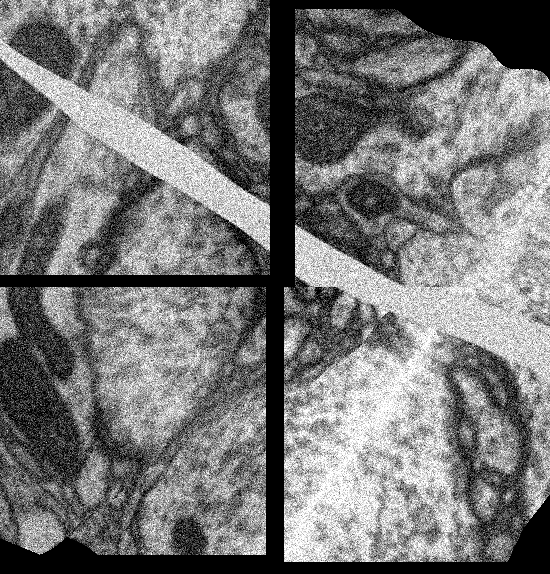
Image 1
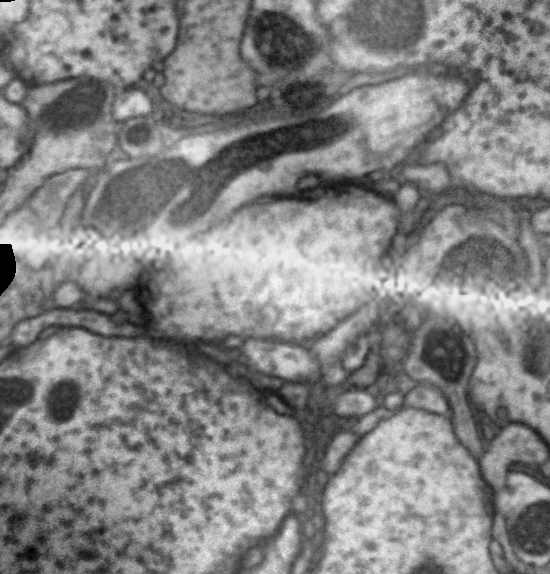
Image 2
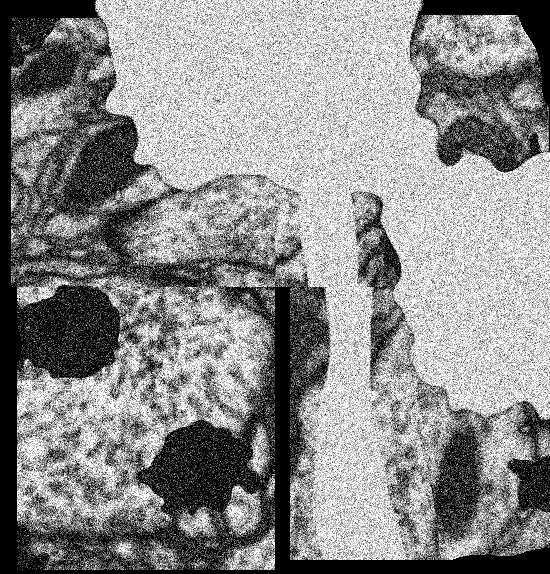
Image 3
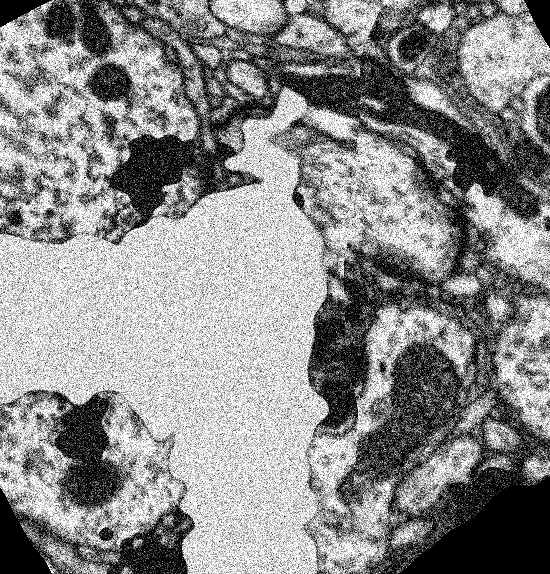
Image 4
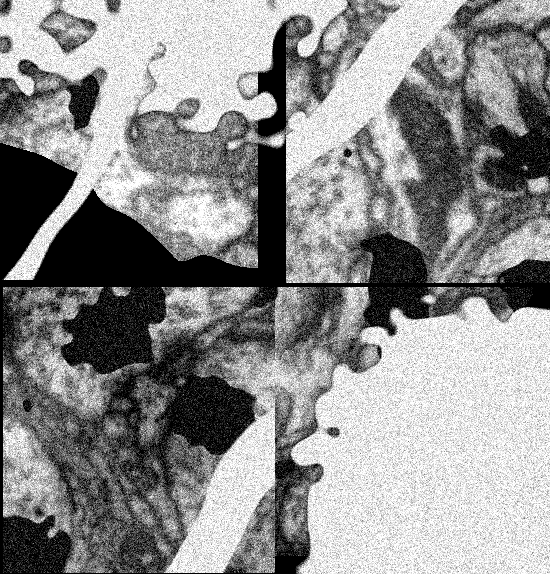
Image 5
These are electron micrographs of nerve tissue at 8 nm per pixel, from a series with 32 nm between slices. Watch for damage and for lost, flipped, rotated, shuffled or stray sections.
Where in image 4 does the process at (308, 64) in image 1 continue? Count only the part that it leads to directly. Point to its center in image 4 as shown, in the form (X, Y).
(503, 438)

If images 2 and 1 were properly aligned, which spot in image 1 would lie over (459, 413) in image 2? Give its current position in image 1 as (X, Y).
(422, 218)

